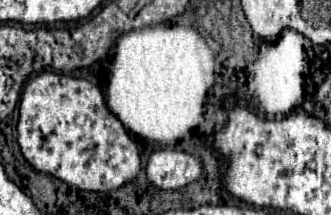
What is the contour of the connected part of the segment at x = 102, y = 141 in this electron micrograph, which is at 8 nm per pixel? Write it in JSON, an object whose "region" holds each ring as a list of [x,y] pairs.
{"region":[[[41,72],[31,78],[19,100],[17,142],[25,160],[77,190],[109,192],[131,182],[141,160],[121,120],[107,108],[99,86],[83,78]]]}

